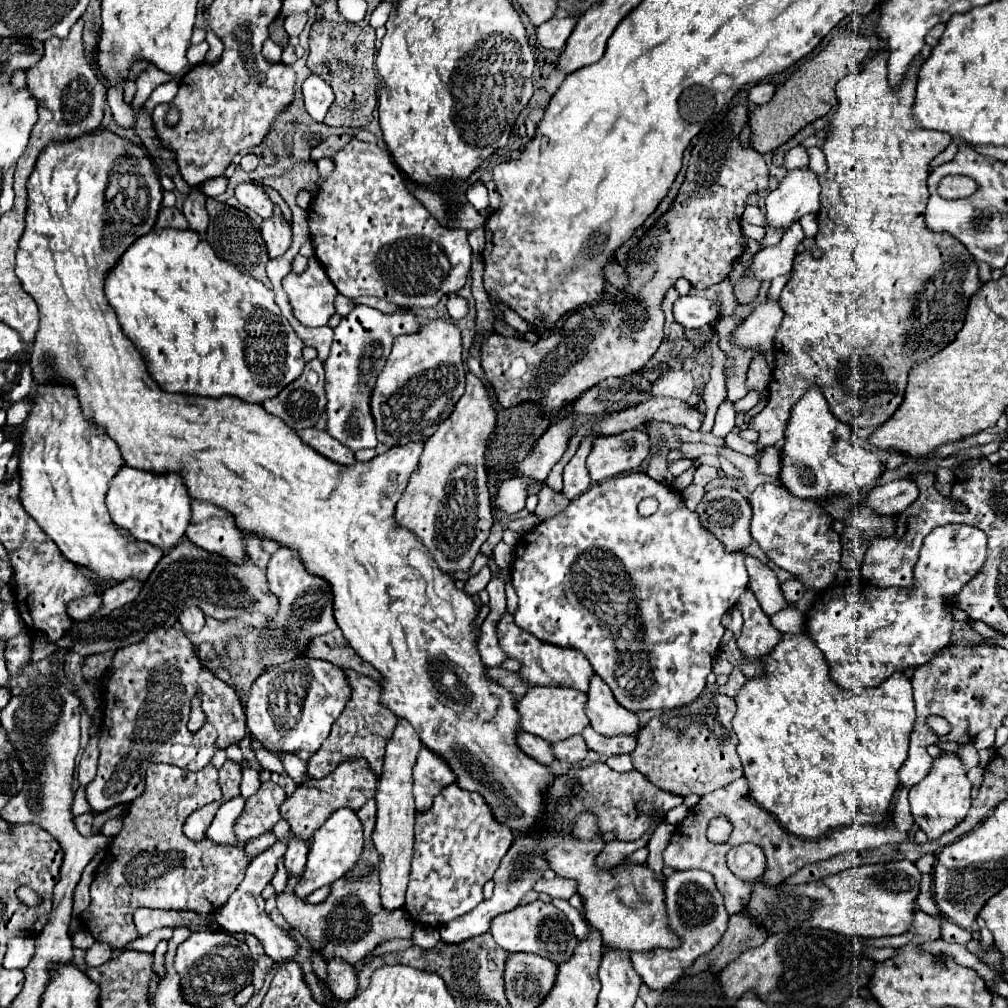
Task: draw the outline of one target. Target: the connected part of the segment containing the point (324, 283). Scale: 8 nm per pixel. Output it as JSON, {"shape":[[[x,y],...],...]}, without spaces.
{"shape":[[[310,258],[308,270],[302,274],[290,272],[282,286],[290,298],[294,318],[304,326],[324,326],[336,312],[334,298],[338,290],[326,278],[326,272],[318,266],[316,258]]]}

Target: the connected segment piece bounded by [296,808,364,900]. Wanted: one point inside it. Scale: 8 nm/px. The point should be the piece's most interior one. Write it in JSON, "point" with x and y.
{"point":[336,848]}

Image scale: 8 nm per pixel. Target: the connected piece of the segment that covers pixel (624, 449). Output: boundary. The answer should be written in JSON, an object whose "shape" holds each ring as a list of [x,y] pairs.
{"shape":[[[640,430],[598,436],[586,460],[592,482],[608,480],[622,472],[636,470],[650,454],[650,438]]]}

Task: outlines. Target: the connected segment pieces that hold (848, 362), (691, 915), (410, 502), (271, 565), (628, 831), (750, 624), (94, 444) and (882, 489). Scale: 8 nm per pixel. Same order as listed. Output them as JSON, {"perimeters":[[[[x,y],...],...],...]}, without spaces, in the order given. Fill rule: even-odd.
{"perimeters":[[[[888,50],[878,52],[868,64],[864,64],[862,70],[842,78],[836,84],[836,96],[838,96],[838,110],[832,114],[832,122],[830,122],[830,130],[828,136],[824,140],[822,152],[826,156],[828,162],[828,170],[824,174],[818,176],[818,182],[822,186],[820,192],[820,210],[818,210],[818,234],[814,236],[814,246],[818,250],[804,250],[798,252],[794,258],[794,272],[788,280],[788,284],[784,286],[782,294],[780,294],[780,306],[784,312],[782,324],[776,332],[776,340],[774,340],[774,372],[772,372],[772,380],[768,384],[768,404],[766,408],[754,416],[750,420],[751,429],[757,430],[758,437],[758,452],[762,452],[764,448],[776,444],[778,440],[784,438],[784,428],[788,422],[788,410],[792,408],[794,402],[800,400],[800,396],[812,386],[818,384],[820,390],[830,390],[830,394],[826,394],[830,398],[830,410],[836,414],[838,420],[850,424],[850,426],[860,426],[860,428],[878,428],[882,426],[888,418],[892,418],[892,414],[898,410],[898,406],[904,400],[904,392],[906,392],[906,384],[908,384],[908,374],[912,370],[914,364],[924,362],[928,358],[932,358],[934,354],[938,354],[942,348],[946,348],[956,334],[962,330],[964,326],[964,318],[966,318],[966,308],[970,298],[976,294],[976,290],[980,288],[980,278],[978,278],[978,266],[974,256],[964,248],[964,244],[960,244],[956,238],[952,236],[944,236],[938,234],[934,230],[928,230],[926,222],[924,222],[924,210],[926,210],[926,200],[928,200],[928,188],[926,188],[926,178],[928,178],[928,170],[930,170],[930,160],[940,154],[950,142],[952,138],[948,138],[948,134],[944,132],[936,132],[936,130],[924,130],[920,126],[916,126],[916,122],[912,122],[910,116],[910,108],[914,102],[914,90],[916,90],[916,74],[920,68],[922,56],[918,54],[912,64],[908,66],[908,72],[904,74],[898,90],[890,86],[888,82]]],[[[684,870],[670,876],[664,884],[666,892],[666,916],[670,930],[680,938],[680,946],[666,950],[666,948],[652,948],[648,952],[632,952],[632,964],[636,972],[642,976],[644,984],[650,990],[666,990],[672,986],[702,954],[710,952],[712,946],[722,938],[728,912],[722,904],[722,894],[718,892],[714,878],[704,870]]],[[[473,373],[465,376],[464,396],[454,412],[426,440],[416,472],[396,504],[396,524],[408,528],[432,554],[442,572],[468,570],[494,524],[484,454],[496,428],[496,408],[490,390]]],[[[282,546],[276,554],[272,554],[266,568],[266,578],[270,590],[280,600],[278,616],[272,622],[268,622],[270,636],[262,636],[260,640],[260,660],[264,668],[270,670],[272,664],[280,664],[298,656],[308,644],[308,638],[334,630],[336,620],[334,620],[334,594],[330,582],[316,574],[310,574],[296,550]]],[[[594,762],[584,768],[572,768],[566,776],[554,776],[552,784],[544,790],[544,810],[534,830],[528,834],[518,832],[514,834],[514,842],[506,856],[502,858],[496,874],[494,874],[494,896],[490,900],[482,900],[474,910],[468,914],[462,914],[460,918],[454,918],[452,922],[446,922],[440,928],[440,936],[444,942],[462,942],[468,938],[474,938],[478,934],[488,932],[490,920],[496,914],[508,912],[520,904],[520,900],[534,888],[534,884],[544,876],[544,872],[550,868],[546,860],[546,850],[552,844],[560,844],[564,840],[572,840],[572,826],[574,820],[590,812],[598,820],[598,834],[614,832],[618,840],[640,840],[644,832],[652,828],[652,824],[658,824],[664,820],[666,812],[678,804],[682,804],[680,796],[672,796],[664,790],[658,790],[648,778],[644,778],[642,772],[630,770],[630,772],[614,772],[606,766],[606,762]]],[[[746,588],[746,592],[740,596],[738,610],[744,616],[744,628],[736,640],[738,648],[744,652],[740,668],[742,668],[744,676],[748,676],[748,678],[760,676],[762,668],[758,664],[758,658],[768,654],[768,650],[772,650],[772,646],[776,646],[776,642],[780,640],[780,632],[770,624],[768,616],[764,614],[762,606],[758,604],[758,600],[750,588]]],[[[38,386],[38,390],[34,392],[32,414],[28,416],[28,422],[24,422],[22,444],[24,448],[18,464],[22,486],[20,502],[24,510],[38,522],[38,526],[42,526],[42,530],[56,542],[60,552],[72,562],[92,568],[98,574],[98,580],[122,582],[132,576],[146,580],[156,562],[164,556],[164,550],[144,540],[132,538],[124,528],[112,522],[104,498],[112,474],[116,474],[116,468],[120,468],[124,460],[120,458],[118,446],[112,444],[110,438],[104,438],[100,430],[96,430],[90,422],[86,422],[74,390],[58,386]]],[[[894,480],[890,484],[884,486],[874,486],[870,492],[866,492],[864,496],[864,504],[872,510],[876,510],[878,514],[898,514],[900,510],[904,510],[904,506],[910,506],[916,498],[918,490],[914,482],[908,480]]]]}

